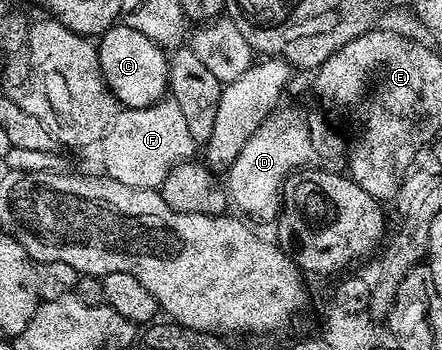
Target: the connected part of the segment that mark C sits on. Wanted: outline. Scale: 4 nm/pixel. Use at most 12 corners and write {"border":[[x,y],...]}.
{"border":[[122,23],[96,54],[123,108],[169,92],[169,54]]}

